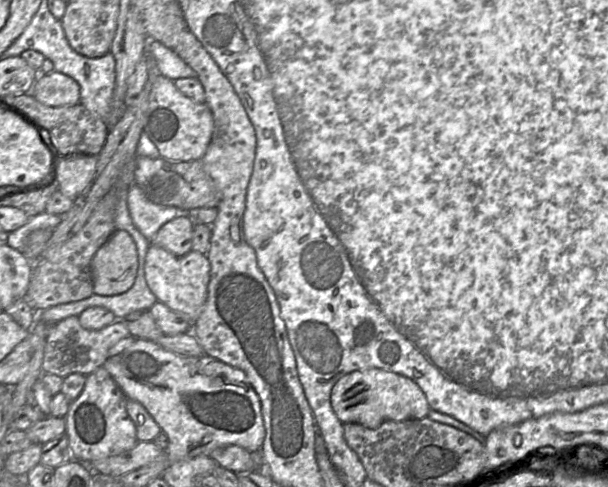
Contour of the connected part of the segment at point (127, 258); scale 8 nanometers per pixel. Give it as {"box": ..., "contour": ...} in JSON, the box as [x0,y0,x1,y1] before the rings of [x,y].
{"box":[92,230,138,293],"contour":[[[116,230],[92,258],[93,293],[125,293],[133,286],[137,269],[138,251],[133,238],[124,230]]]}

